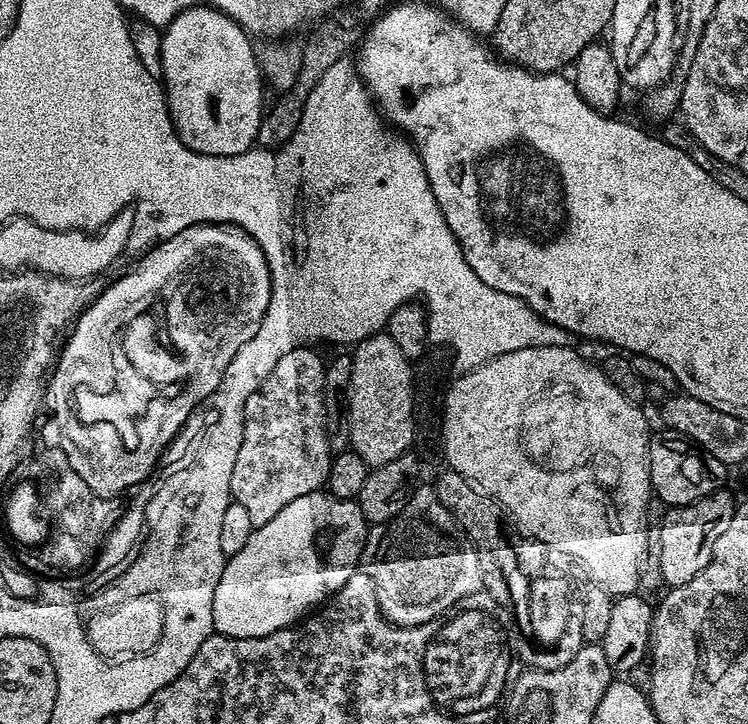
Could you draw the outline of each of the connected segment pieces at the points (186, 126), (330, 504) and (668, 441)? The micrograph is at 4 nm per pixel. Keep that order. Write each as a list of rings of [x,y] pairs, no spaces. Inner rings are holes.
[[[204,2],[197,3],[195,6],[182,10],[176,16],[171,17],[168,21],[168,27],[163,29],[160,37],[162,66],[164,67],[162,83],[166,89],[168,113],[172,115],[172,125],[176,128],[176,133],[180,136],[180,141],[198,156],[243,156],[245,152],[249,151],[256,144],[260,119],[263,118],[266,111],[264,104],[266,85],[260,71],[258,52],[252,49],[252,44],[254,44],[253,37],[249,36],[242,26],[238,26],[238,22],[234,22],[234,18],[222,14],[217,8],[209,8],[207,3]]]
[[[324,490],[294,498],[294,502],[278,510],[270,522],[253,528],[246,546],[242,546],[238,554],[225,559],[218,590],[214,590],[213,629],[230,638],[262,638],[299,624],[346,586],[352,573],[357,571],[359,564],[356,563],[364,552],[368,531],[370,525],[356,500],[340,500]]]
[[[675,434],[653,435],[648,441],[648,469],[655,499],[660,499],[664,506],[692,504],[712,492],[725,487],[729,469],[714,454],[698,444]]]

